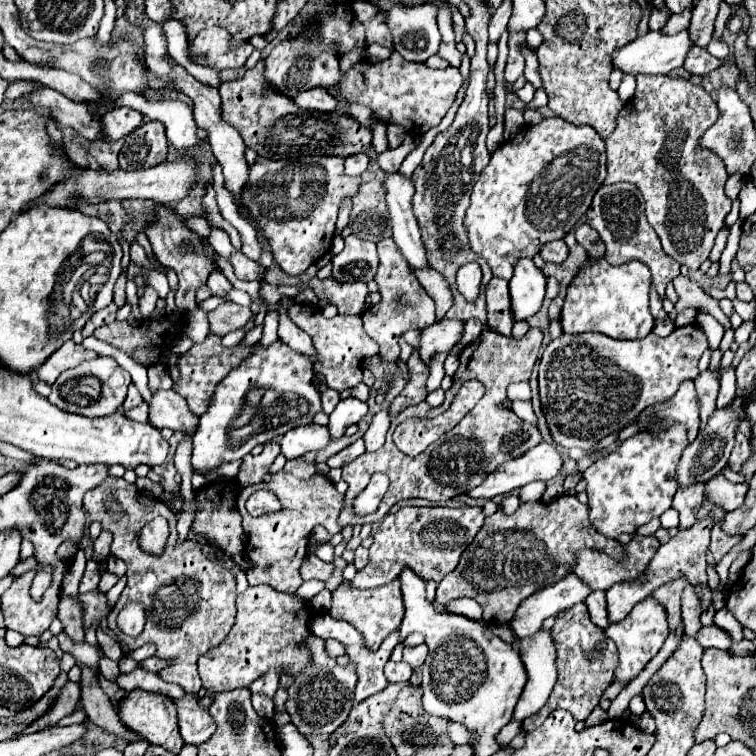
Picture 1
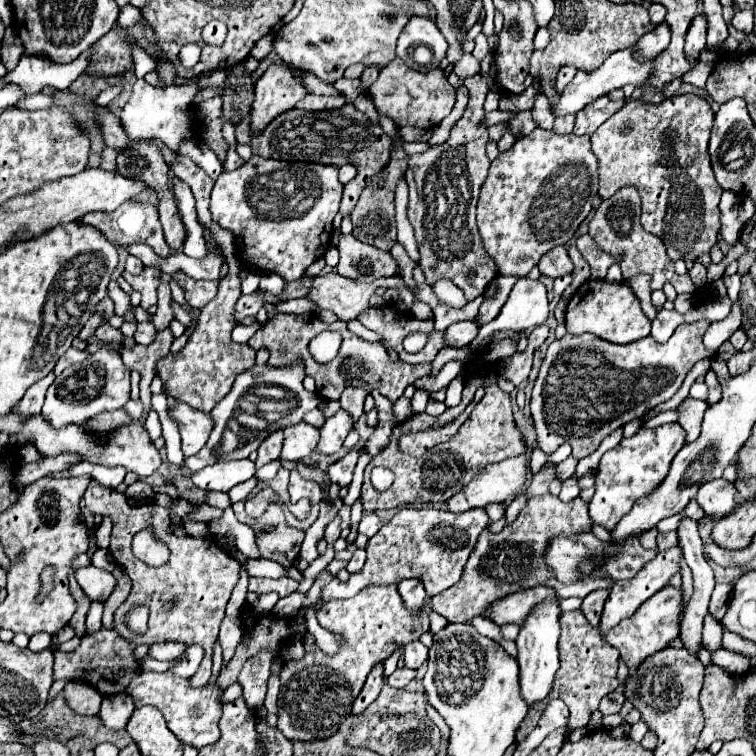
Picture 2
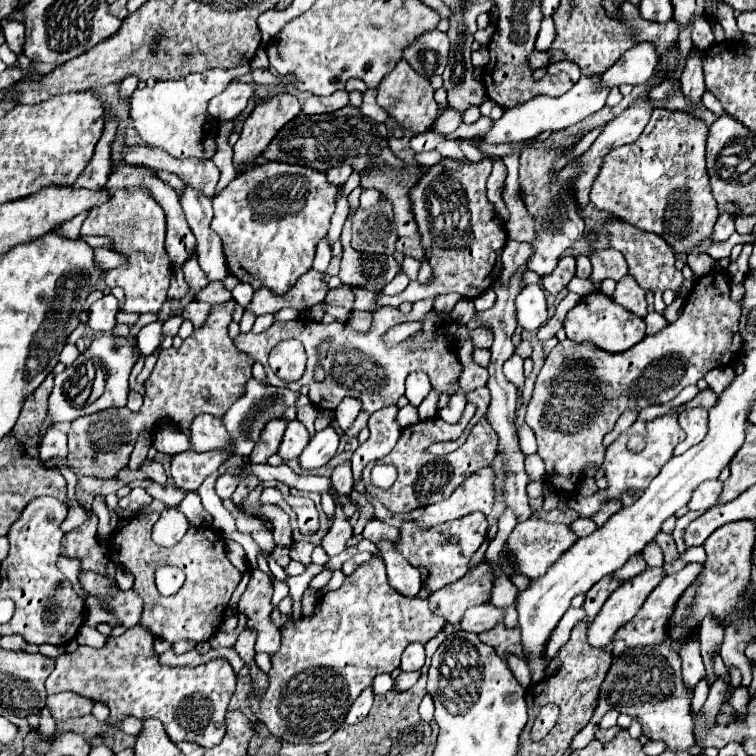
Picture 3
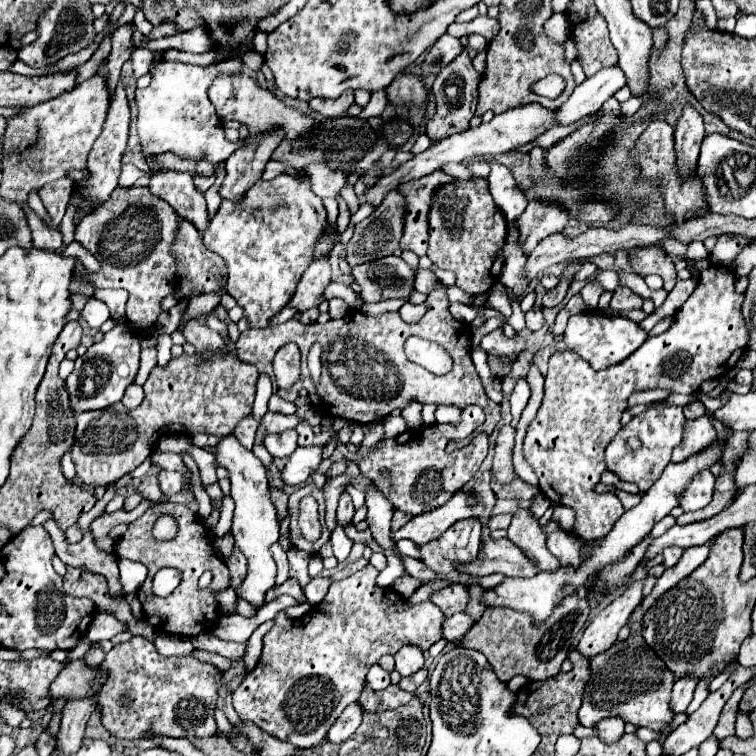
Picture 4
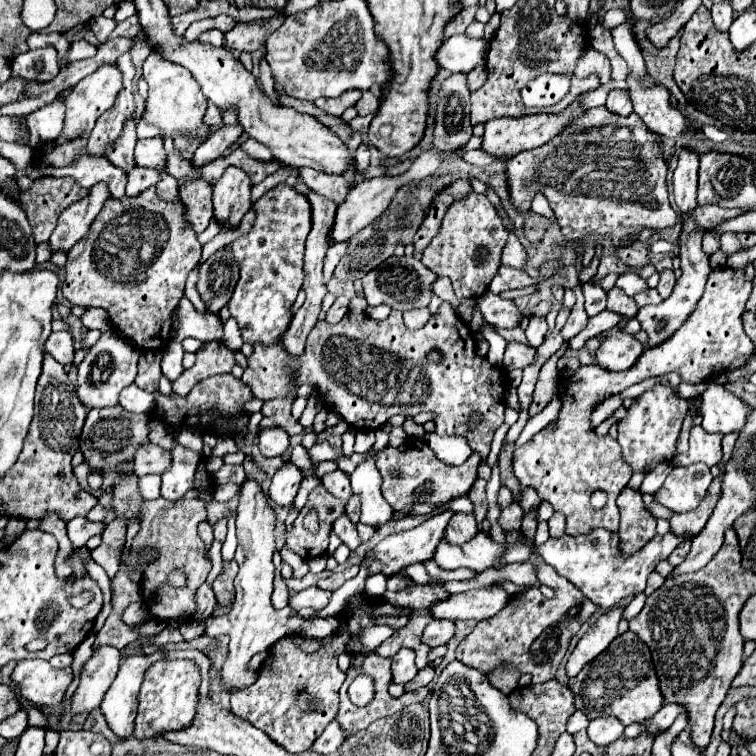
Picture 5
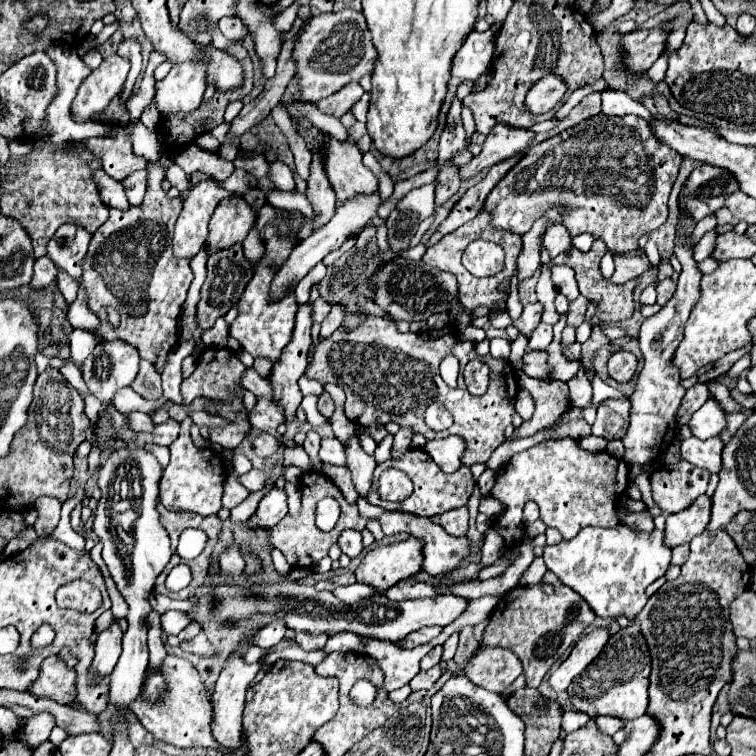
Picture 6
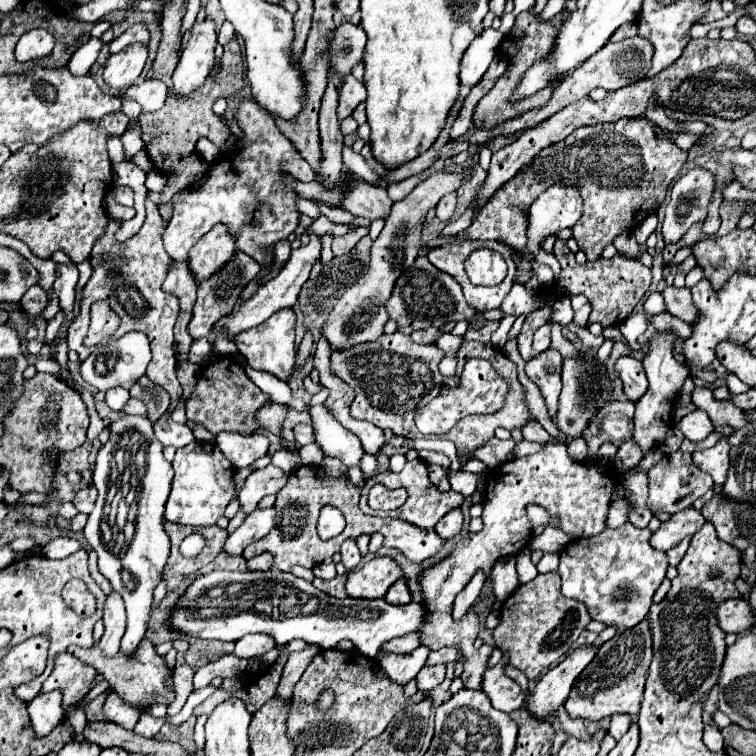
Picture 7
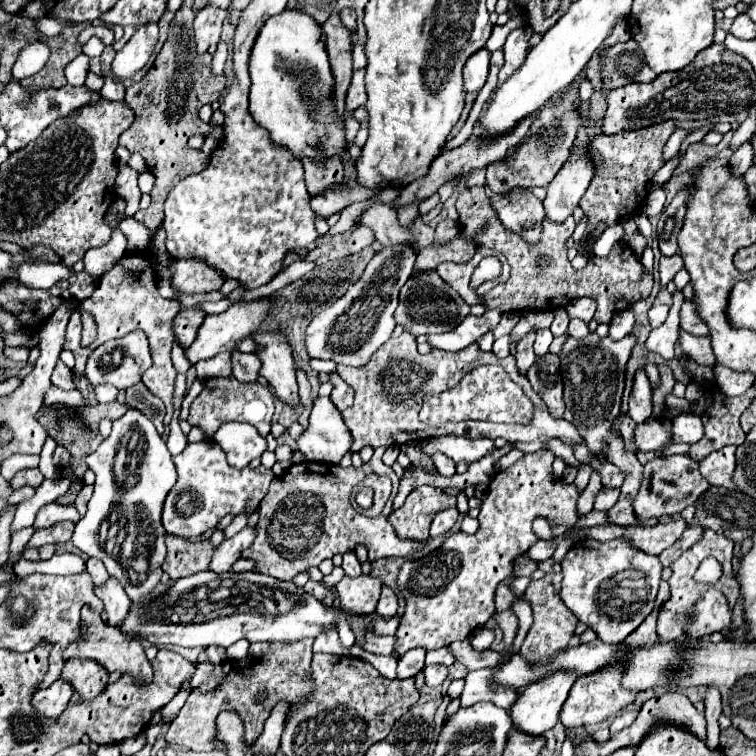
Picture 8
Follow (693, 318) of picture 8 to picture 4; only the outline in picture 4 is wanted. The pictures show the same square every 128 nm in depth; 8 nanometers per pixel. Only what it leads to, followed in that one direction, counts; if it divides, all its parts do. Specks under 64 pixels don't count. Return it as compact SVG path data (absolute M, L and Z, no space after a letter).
M636 246L628 258L632 270L642 278L648 274L658 274L664 280L664 290L670 292L674 288L678 280L674 262L660 246Z

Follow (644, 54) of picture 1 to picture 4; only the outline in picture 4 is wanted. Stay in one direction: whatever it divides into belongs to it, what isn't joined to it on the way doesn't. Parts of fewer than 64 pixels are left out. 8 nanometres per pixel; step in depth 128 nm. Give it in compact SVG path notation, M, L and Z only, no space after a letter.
M526 104L526 106L510 108L508 112L502 112L502 114L494 116L488 124L482 122L478 128L468 128L460 134L452 134L452 136L448 136L448 140L440 140L440 144L436 144L434 148L428 148L426 152L422 152L422 154L414 156L412 160L404 162L396 172L384 174L374 188L366 190L366 194L360 196L360 204L370 202L372 206L380 206L386 192L394 190L400 182L408 182L408 180L426 176L434 170L440 170L442 164L446 164L450 160L452 162L462 162L462 160L468 160L468 158L474 158L474 156L492 156L492 154L502 154L502 152L526 146L526 144L534 142L540 134L544 134L548 128L554 126L552 124L552 112L556 112L556 110L548 110L542 104Z

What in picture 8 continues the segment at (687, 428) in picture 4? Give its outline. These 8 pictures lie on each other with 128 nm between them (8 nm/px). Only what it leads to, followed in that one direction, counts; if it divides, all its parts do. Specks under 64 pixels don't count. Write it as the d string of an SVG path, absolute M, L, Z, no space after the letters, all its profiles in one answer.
M724 446L712 454L706 456L706 460L700 460L700 474L712 484L712 486L722 486L728 490L734 490L732 482L732 472L734 472L734 452L736 446Z

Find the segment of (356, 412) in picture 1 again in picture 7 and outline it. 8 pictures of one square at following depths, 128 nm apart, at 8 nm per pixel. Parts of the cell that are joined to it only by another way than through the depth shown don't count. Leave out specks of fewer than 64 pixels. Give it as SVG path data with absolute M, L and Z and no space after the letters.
M270 506L270 508L256 508L244 522L242 526L238 526L226 540L224 544L224 550L230 554L230 556L236 556L236 554L242 554L242 550L264 538L276 524L276 506Z

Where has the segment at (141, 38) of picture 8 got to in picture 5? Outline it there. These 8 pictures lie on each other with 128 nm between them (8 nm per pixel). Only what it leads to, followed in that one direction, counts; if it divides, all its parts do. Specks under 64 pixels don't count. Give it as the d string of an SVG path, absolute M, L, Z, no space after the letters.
M102 66L98 68L94 74L82 78L70 92L70 96L66 98L66 118L64 118L64 128L60 132L60 136L48 144L40 144L40 148L36 148L40 152L36 166L40 170L46 170L50 166L70 166L80 158L80 152L84 150L84 144L88 144L88 136L96 124L96 120L114 104L116 94L120 92L120 70L116 66Z

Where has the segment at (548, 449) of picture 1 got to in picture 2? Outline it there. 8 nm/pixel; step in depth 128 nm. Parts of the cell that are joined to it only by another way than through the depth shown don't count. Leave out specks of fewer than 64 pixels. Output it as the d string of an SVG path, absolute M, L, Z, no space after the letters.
M520 454L498 464L488 464L472 484L464 486L448 500L450 510L464 512L470 508L484 508L490 502L504 502L516 496L528 484L528 462L530 454Z

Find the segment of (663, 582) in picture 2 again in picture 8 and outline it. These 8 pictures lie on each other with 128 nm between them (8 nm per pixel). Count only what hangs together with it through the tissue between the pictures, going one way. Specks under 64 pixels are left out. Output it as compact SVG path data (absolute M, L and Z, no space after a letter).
M554 672L530 684L510 710L514 726L526 734L546 734L558 722L560 708L574 682L576 672Z

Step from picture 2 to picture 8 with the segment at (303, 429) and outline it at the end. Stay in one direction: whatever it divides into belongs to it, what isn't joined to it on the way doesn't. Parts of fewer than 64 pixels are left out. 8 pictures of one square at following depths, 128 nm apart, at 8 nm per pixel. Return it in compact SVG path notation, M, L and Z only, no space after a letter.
M228 422L214 434L216 444L226 452L228 464L242 470L254 458L260 458L266 450L266 438L262 438L252 424Z

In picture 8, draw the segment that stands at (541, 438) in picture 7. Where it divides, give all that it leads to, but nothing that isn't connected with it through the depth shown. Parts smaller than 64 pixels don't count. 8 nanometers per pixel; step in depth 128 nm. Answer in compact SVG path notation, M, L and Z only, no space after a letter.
M550 438L546 440L546 446L556 454L557 457L564 458L564 461L568 466L580 468L581 463L575 458L572 448L568 444L564 444L562 440L558 438Z

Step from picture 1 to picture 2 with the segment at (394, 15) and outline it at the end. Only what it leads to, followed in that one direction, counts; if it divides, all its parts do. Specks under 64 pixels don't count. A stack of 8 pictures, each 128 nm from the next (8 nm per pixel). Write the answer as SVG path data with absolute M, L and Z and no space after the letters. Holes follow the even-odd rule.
M412 16L408 20L408 24L404 26L404 32L400 34L400 40L398 40L398 46L396 46L396 56L402 58L414 70L436 68L436 66L440 66L440 60L444 58L446 48L448 48L448 42L444 40L444 36L438 30L434 20L424 18L424 16ZM420 44L426 44L434 54L434 60L428 66L420 66L412 58L416 46L420 46Z

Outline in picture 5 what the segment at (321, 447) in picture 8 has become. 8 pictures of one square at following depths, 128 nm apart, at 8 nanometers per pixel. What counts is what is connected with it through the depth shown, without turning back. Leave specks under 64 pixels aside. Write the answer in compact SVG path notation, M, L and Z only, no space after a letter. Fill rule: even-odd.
M384 424L376 430L376 442L374 442L374 448L380 450L380 448L386 448L388 446L388 438L390 438L390 430L392 426L390 424ZM368 458L364 460L352 474L350 474L352 490L354 494L360 496L362 500L362 524L368 524L372 528L378 528L386 524L392 518L392 508L384 500L380 486L382 486L382 476L378 468L374 466L374 460Z

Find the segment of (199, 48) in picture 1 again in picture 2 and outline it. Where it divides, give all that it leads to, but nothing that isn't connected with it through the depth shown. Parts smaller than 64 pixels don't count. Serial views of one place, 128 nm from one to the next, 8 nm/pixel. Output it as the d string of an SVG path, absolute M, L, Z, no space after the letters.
M212 20L210 24L204 26L202 38L204 38L206 44L210 44L210 46L220 46L220 44L224 42L224 38L226 38L226 26L224 26L222 22Z

